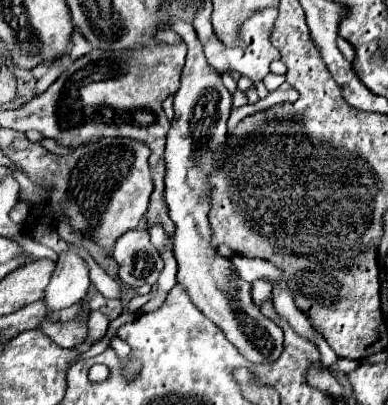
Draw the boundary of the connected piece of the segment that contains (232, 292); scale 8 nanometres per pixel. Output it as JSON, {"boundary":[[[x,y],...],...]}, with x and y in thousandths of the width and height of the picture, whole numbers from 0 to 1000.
{"boundary":[[[446,47],[436,62],[456,77],[482,106],[482,156],[466,180],[461,225],[446,235],[451,289],[430,333],[425,363],[425,467],[430,467],[430,506],[436,536],[451,551],[451,640],[461,649],[456,699],[477,709],[487,738],[508,753],[528,783],[559,798],[580,832],[616,862],[616,872],[647,896],[704,896],[729,872],[729,812],[688,788],[668,758],[647,743],[647,699],[621,694],[601,664],[590,640],[559,630],[559,620],[539,605],[544,565],[534,526],[544,516],[539,496],[539,457],[534,432],[554,417],[554,373],[570,368],[585,338],[585,294],[595,279],[595,230],[580,220],[570,185],[544,170],[523,136],[523,111],[508,96],[503,67],[466,47]]]}

